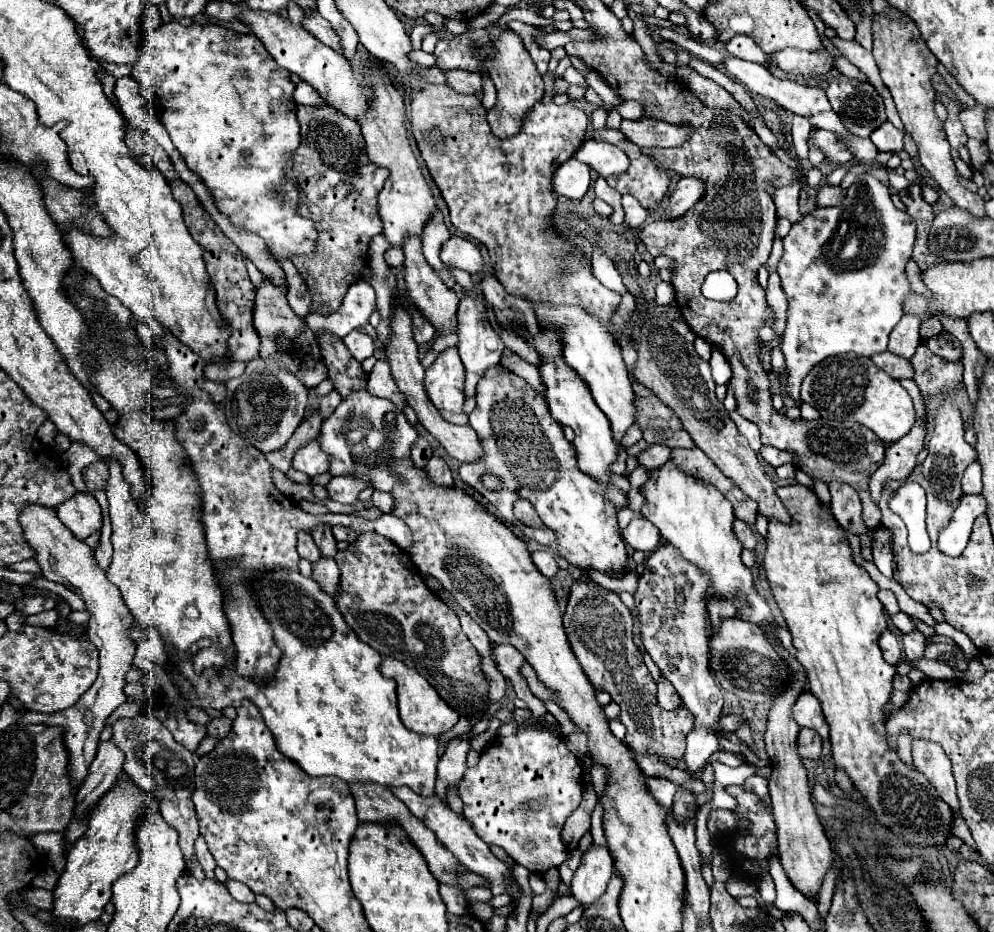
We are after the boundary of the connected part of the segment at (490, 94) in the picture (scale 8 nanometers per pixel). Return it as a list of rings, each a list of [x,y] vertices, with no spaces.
[[[480,71],[480,75],[482,75],[482,79],[484,79],[484,95],[482,95],[482,103],[484,103],[484,107],[486,109],[490,109],[492,105],[494,105],[494,101],[496,101],[496,89],[494,89],[494,83],[492,83],[492,79],[488,77],[488,71]]]

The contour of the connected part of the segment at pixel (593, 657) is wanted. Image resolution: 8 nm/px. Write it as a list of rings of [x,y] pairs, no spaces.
[[[578,579],[572,583],[572,589],[570,589],[568,607],[564,613],[564,627],[566,627],[572,651],[578,657],[590,683],[598,691],[610,693],[612,701],[620,705],[620,709],[622,709],[620,721],[626,725],[626,737],[624,737],[626,745],[640,755],[658,755],[662,763],[666,763],[668,767],[674,767],[668,761],[670,759],[678,761],[684,757],[684,739],[686,739],[688,731],[692,729],[694,721],[692,721],[692,715],[684,707],[678,713],[662,711],[660,707],[656,707],[656,683],[642,661],[642,653],[638,651],[638,647],[632,641],[632,615],[630,615],[628,607],[620,601],[620,597],[616,593],[596,585],[590,579]]]

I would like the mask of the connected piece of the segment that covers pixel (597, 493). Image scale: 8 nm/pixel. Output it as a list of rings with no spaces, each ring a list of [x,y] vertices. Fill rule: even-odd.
[[[492,367],[478,381],[476,409],[470,413],[470,425],[478,433],[478,437],[484,445],[484,457],[480,461],[460,465],[460,479],[464,483],[472,485],[480,495],[484,495],[498,509],[498,513],[504,521],[514,523],[512,507],[518,499],[526,499],[532,503],[532,507],[540,515],[546,529],[530,529],[522,523],[514,523],[522,531],[522,535],[550,547],[552,551],[556,551],[558,555],[568,559],[572,565],[578,565],[584,571],[588,571],[590,567],[594,567],[602,573],[608,573],[612,569],[626,569],[628,557],[626,557],[626,547],[624,547],[624,541],[620,537],[618,523],[616,523],[616,507],[604,497],[604,491],[606,491],[604,485],[578,469],[576,451],[574,451],[572,443],[566,441],[562,427],[556,421],[552,421],[552,417],[548,413],[548,405],[538,391],[534,391],[518,375]],[[484,473],[496,475],[502,481],[502,485],[498,489],[484,487],[484,483],[482,483]]]

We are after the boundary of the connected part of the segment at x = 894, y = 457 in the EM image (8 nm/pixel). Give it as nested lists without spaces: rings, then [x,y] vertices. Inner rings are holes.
[[[914,425],[908,435],[890,443],[886,447],[886,461],[878,467],[878,471],[870,477],[870,493],[874,501],[880,499],[882,487],[892,479],[906,479],[916,467],[916,457],[924,447],[926,425]]]

